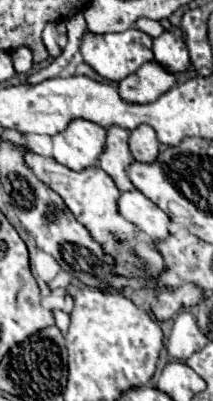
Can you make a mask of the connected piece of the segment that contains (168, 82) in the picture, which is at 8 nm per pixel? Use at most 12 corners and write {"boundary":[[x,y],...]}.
{"boundary":[[146,62],[120,80],[126,102],[154,102],[174,84],[176,74]]}

